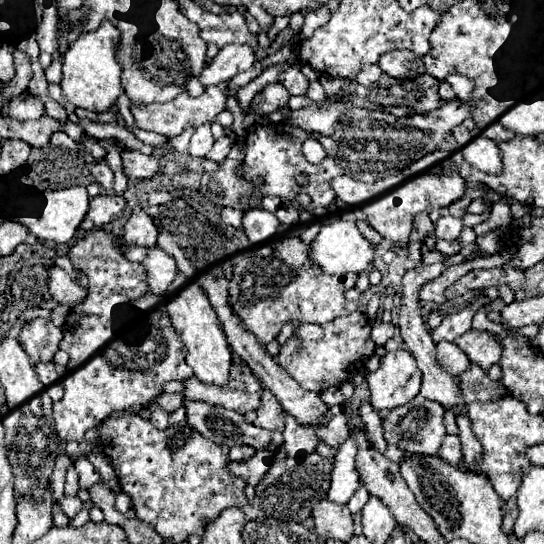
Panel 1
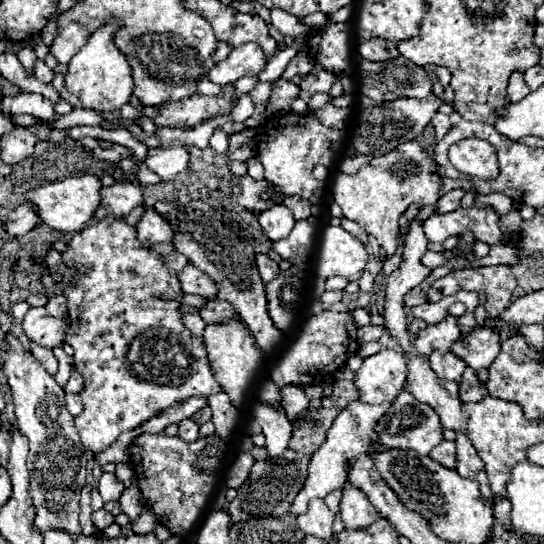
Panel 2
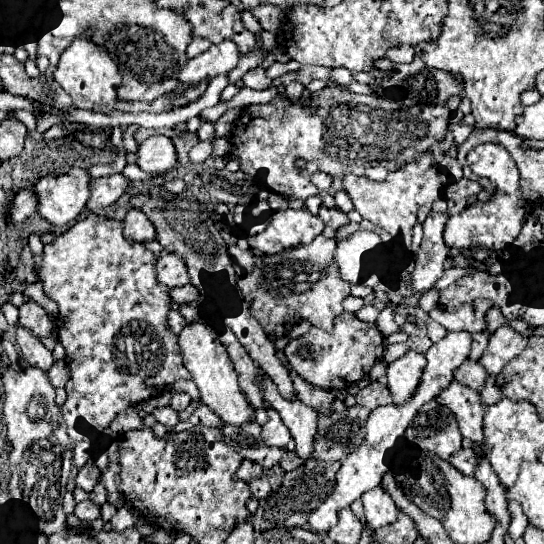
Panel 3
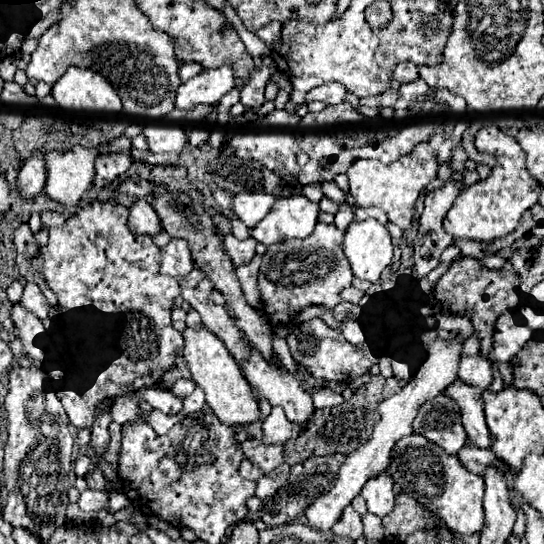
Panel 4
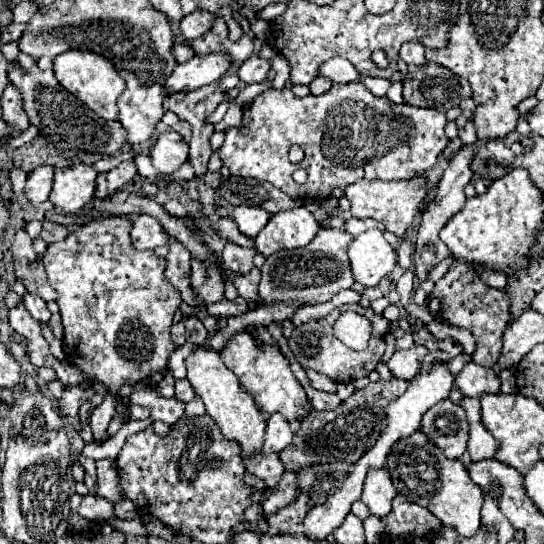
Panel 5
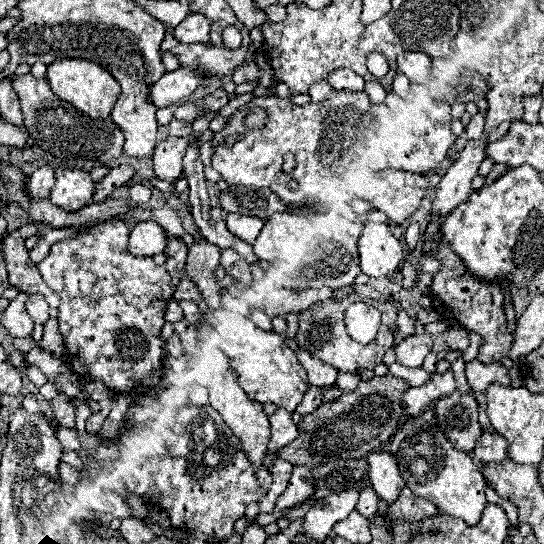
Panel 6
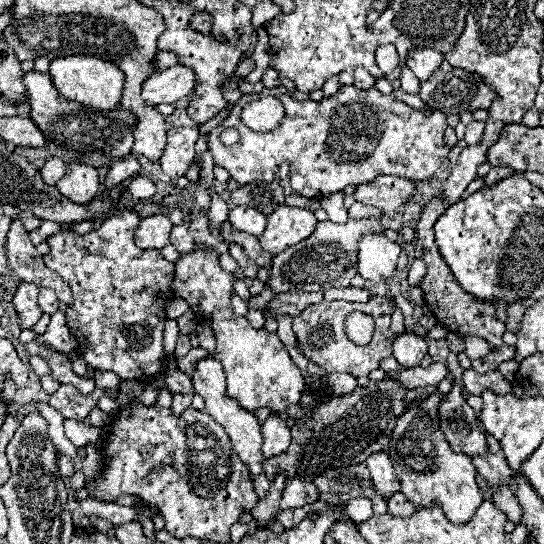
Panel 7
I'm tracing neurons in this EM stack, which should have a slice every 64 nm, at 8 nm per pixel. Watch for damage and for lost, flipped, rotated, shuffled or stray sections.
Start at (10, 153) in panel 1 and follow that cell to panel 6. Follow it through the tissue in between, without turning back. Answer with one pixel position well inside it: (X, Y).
(9, 104)

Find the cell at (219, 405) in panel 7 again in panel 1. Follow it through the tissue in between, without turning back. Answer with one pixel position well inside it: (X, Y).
(194, 317)

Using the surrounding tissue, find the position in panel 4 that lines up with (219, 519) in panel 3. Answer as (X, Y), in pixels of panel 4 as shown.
(219, 513)

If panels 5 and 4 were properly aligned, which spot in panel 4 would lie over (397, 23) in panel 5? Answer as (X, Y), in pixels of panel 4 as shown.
(396, 43)

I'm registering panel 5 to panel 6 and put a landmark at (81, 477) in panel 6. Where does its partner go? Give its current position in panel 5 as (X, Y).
(84, 469)

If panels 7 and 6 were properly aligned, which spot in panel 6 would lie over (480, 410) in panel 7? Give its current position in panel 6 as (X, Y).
(485, 404)

